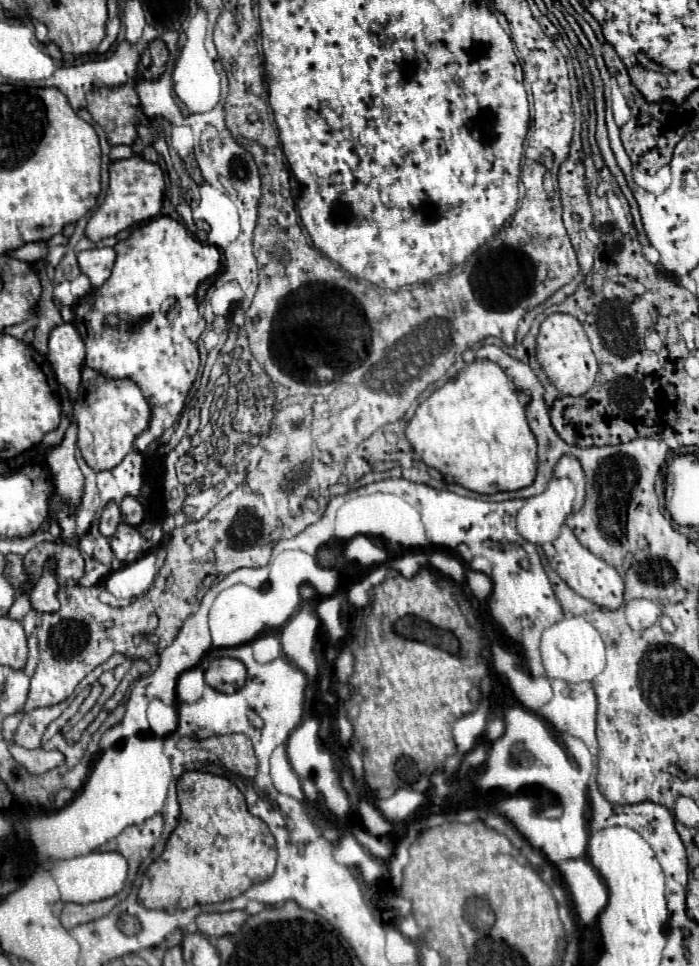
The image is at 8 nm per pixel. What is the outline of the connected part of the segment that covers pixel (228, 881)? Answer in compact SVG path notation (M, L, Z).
M187 771L187 773L183 773L183 775L177 779L177 799L179 799L179 805L181 805L181 819L179 819L179 825L177 825L177 829L171 833L171 837L169 837L169 841L167 841L167 845L165 845L163 855L147 869L147 873L145 873L145 877L143 877L143 885L141 885L141 889L139 889L139 901L141 901L147 909L167 909L167 911L172 913L175 912L175 909L193 907L195 903L219 903L219 901L237 897L237 895L241 893L241 885L249 887L249 885L253 885L253 883L265 881L265 879L269 879L269 875L273 875L273 867L275 867L275 861L277 861L277 849L275 849L275 843L273 843L273 835L269 835L269 829L265 827L265 823L261 823L261 819L249 815L241 791L239 791L229 779L217 777L217 775L211 775L211 773L201 773L201 771Z

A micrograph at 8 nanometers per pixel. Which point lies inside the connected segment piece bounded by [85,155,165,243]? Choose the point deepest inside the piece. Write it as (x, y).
(135, 193)

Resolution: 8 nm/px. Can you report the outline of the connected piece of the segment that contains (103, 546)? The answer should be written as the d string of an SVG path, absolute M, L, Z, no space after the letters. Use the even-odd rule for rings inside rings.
M99 537L99 539L95 541L95 553L93 553L93 557L95 557L97 561L101 561L103 565L111 565L113 551L111 551L111 547L109 547L109 539L107 539L107 537Z

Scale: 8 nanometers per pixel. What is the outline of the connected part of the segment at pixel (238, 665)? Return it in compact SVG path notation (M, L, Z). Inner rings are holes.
M219 657L205 671L205 683L221 693L235 693L245 685L245 665L237 659Z

